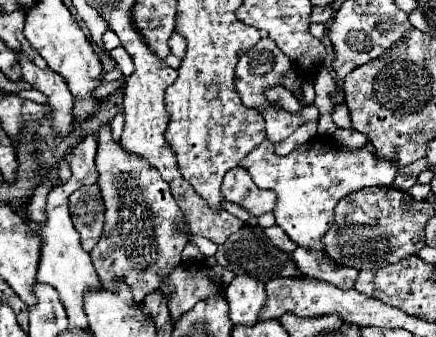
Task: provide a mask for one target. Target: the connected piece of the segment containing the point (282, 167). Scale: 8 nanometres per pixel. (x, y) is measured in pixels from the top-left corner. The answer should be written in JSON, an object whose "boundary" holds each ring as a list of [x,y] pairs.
{"boundary":[[[312,137],[304,145],[298,145],[294,153],[282,157],[274,153],[276,145],[264,139],[260,145],[256,145],[254,153],[248,153],[238,165],[252,175],[254,183],[260,189],[272,189],[276,193],[276,207],[272,211],[276,225],[280,225],[286,235],[300,247],[324,253],[320,239],[330,229],[336,203],[354,189],[390,187],[396,177],[396,169],[388,161],[376,161],[374,155],[366,149],[350,153],[348,149],[340,149],[334,143],[322,141],[332,139]]]}

